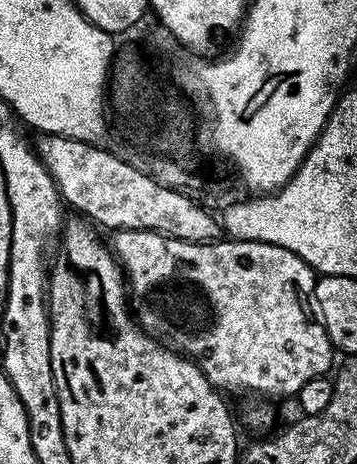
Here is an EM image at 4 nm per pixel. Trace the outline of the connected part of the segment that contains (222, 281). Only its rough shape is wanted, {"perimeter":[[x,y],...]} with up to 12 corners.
{"perimeter":[[117,230],[134,318],[221,393],[333,370],[278,245]]}

